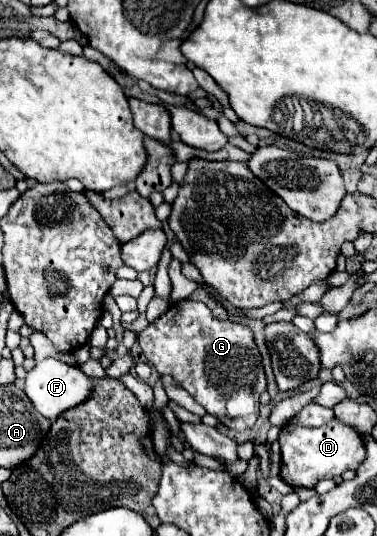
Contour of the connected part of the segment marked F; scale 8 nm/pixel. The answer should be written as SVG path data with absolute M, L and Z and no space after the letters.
M53 357L39 361L25 377L25 395L31 399L33 407L51 421L59 417L59 413L63 413L65 409L83 403L83 399L87 399L89 393L91 393L91 379L79 367L67 365Z

